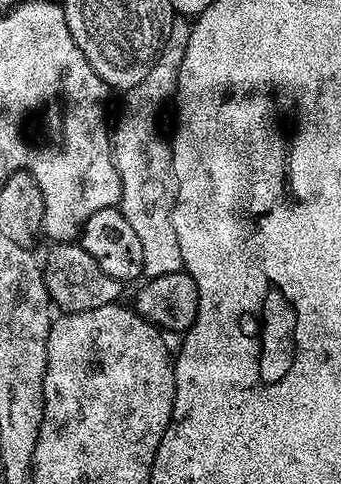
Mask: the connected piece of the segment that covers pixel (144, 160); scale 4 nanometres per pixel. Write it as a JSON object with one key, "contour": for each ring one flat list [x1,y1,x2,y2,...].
{"contour":[[176,19,169,25,164,45,159,49,155,61,149,65,141,77,129,84,133,85,129,87,128,94,124,97,124,106,120,109,120,118,116,121,116,130,113,131,112,142,110,142,114,167,118,171,118,179,122,183,122,195,118,208,122,211,122,215,126,215,126,223,130,223,130,227,134,227,134,232,142,242,143,276,148,279,179,273,184,267,182,247,178,247,178,231,174,231,172,222,172,212,176,206,176,196,178,195,178,183,172,162,172,147,169,138,163,137,159,127,156,126,156,112,159,111,164,97,171,98,175,94,178,71,182,67,182,59,186,55,186,43,190,43,191,34,192,27,187,20]]}

